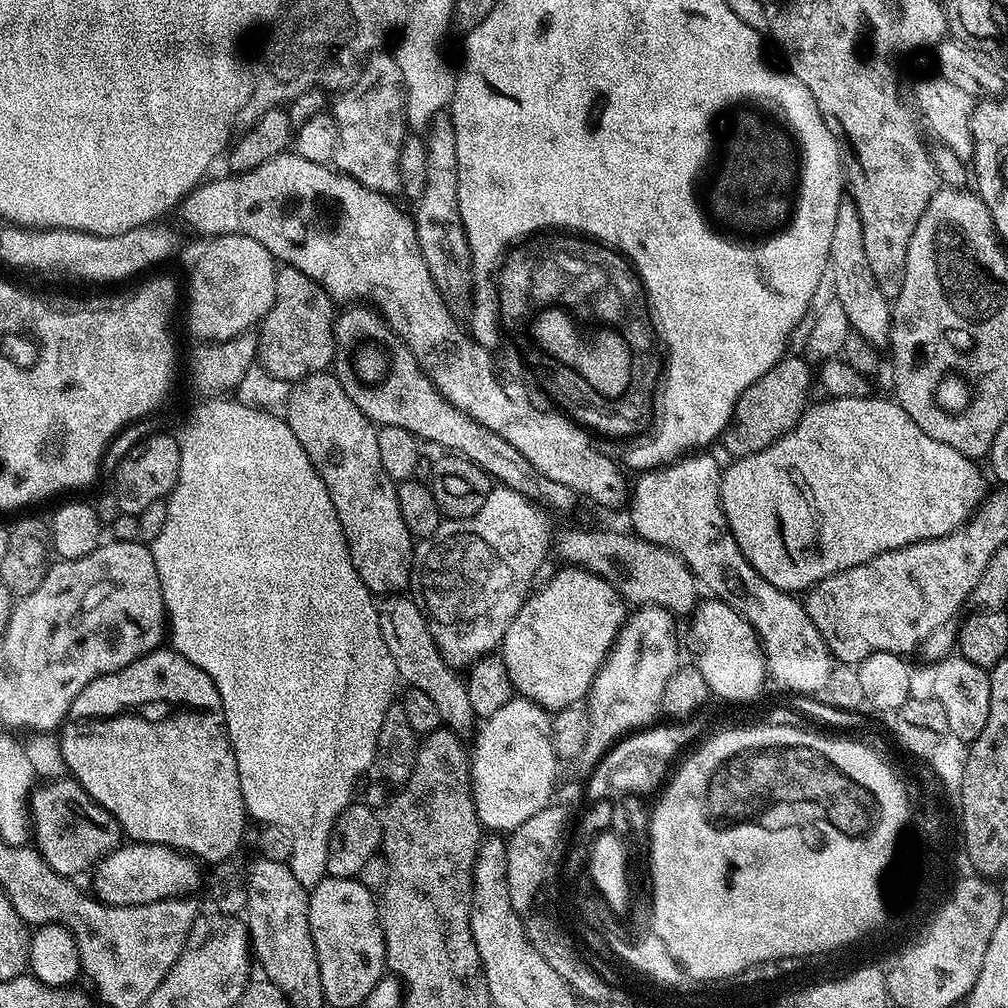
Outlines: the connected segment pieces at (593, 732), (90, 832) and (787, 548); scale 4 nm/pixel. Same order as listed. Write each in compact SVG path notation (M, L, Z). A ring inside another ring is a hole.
M653 604L640 606L635 609L625 620L608 657L600 665L592 688L586 697L586 711L588 714L588 733L584 743L582 760L588 766L595 766L607 754L609 748L621 738L628 736L637 730L649 727L661 715L660 703L662 702L662 690L666 682L670 680L670 674L674 674L681 667L680 648L676 645L676 624L672 613Z
M49 779L33 787L28 810L34 847L50 870L60 876L76 878L79 872L87 873L103 856L113 852L122 843L119 822L106 809L88 799L77 780Z
M872 394L858 398L833 396L821 399L821 404L813 403L805 408L799 422L782 438L766 446L766 450L758 450L758 454L733 459L732 465L729 468L727 465L723 469L720 477L720 505L728 529L734 534L742 554L754 566L754 570L758 570L758 574L762 574L766 582L778 586L783 592L803 593L820 580L834 575L835 572L858 566L878 554L950 534L972 517L986 495L984 476L976 465L979 463L973 457L962 455L958 450L954 450L954 446L946 446L946 442L938 442L930 438L930 434L926 434L926 430L922 430L922 426L918 426L918 422L914 422L914 418L910 418L910 414L906 414L906 410L902 410L902 406L897 404L895 399L875 400L874 396Z

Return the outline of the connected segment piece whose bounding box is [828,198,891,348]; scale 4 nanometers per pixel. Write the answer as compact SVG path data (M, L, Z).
M850 198L841 199L838 218L834 218L834 234L830 234L830 254L828 255L830 280L834 284L834 299L842 305L853 331L866 338L877 348L889 345L891 328L891 303L882 294L874 273L866 262L866 245L862 242L862 224L858 210Z

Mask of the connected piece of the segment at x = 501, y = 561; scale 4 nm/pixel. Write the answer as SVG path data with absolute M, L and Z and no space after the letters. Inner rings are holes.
M496 486L493 487L491 494L486 498L482 510L478 510L478 514L474 514L465 520L445 519L438 526L438 530L434 530L434 534L423 537L415 545L412 554L412 573L408 579L410 599L416 603L418 610L422 610L422 614L426 618L426 626L440 651L440 657L452 668L457 670L467 669L469 664L482 659L483 656L495 653L503 645L506 630L510 630L510 622L514 622L518 610L522 610L525 600L528 599L532 592L531 578L534 576L535 570L544 560L549 559L550 549L554 544L554 527L552 528L552 524L548 519L550 519L549 513L541 508L539 504L532 503L521 492L515 492L503 486Z

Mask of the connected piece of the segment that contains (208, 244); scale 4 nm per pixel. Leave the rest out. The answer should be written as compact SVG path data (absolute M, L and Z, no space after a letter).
M245 235L200 240L188 254L194 258L188 280L188 328L204 342L229 340L255 329L274 306L276 262L269 251Z

